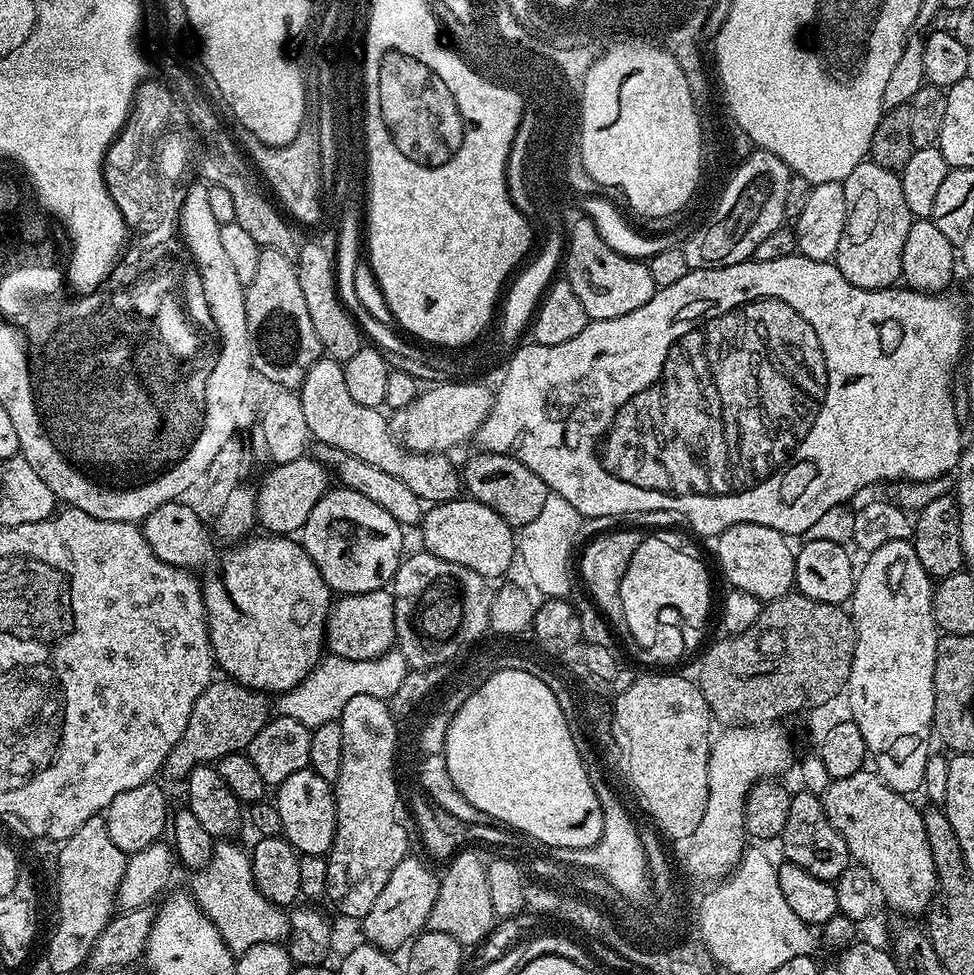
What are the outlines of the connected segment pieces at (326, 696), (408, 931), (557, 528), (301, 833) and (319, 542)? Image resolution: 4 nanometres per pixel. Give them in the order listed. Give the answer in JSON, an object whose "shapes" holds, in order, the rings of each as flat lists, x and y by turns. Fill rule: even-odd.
{"shapes":[[[398,650,387,652,385,656,373,660,351,660,328,654,298,686,275,697,274,712,276,716,294,718,294,722,302,722,302,726,309,730,326,726,326,722,331,720,339,721,342,710,346,710,346,702,350,702,350,698,355,698,358,694,371,694,379,700,390,701,408,672,406,658]],[[415,854,405,856,402,862,398,862,398,866,394,866,394,874,390,874,390,882,386,882,386,887,382,894,378,894,374,906,370,906,370,914,364,916,363,939,385,950,403,949,425,931,439,889,440,876,437,873,432,873]],[[555,490,549,491,545,504,534,518,534,522,526,522,526,526,518,532,518,560,524,563,528,571,528,580,541,592,544,598,564,598,569,594,574,584,574,572,568,569,568,563,573,563,572,547,580,536,582,518,566,498,562,498]],[[307,767,298,770,298,774,290,774,290,778,278,785,275,792,274,803,282,817,280,830,284,839,290,841,301,857,327,857,336,833,336,793,333,785]],[[336,486,325,492,318,500,318,506,310,510,310,518,306,518,302,529,302,543,306,554,310,554,314,566,318,566,322,578,333,593,345,596,366,594,379,588,387,589,405,555,403,542,392,540,392,528,394,529,393,521,389,520,386,510,382,510,378,502,370,502,366,494,358,494,349,488]]]}

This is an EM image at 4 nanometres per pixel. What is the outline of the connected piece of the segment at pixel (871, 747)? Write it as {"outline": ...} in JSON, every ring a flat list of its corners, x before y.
{"outline":[[895,540,894,542,886,542,886,546,878,546,878,550,867,553,864,565,858,568,855,573,855,584,853,586,850,599,850,615,854,622,854,630,856,631,856,645,854,646,854,662,850,670,850,678,846,689,846,697,848,696,848,708,850,718,858,726,858,730,862,732,862,738,868,747,868,755,871,763,874,765,875,771,878,773,884,783,890,785,895,792,903,792,912,794,912,791,919,789,924,783,924,775,926,774,926,762,930,755,932,740,934,741,934,729,932,727,932,719,934,718,934,658,938,650,938,642,941,633,938,631,934,622,934,606,932,605,932,594,934,591,934,580,929,576,915,554,915,547,907,540]]}

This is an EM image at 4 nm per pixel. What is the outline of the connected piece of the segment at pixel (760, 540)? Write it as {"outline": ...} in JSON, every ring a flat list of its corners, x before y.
{"outline":[[738,523,720,533,714,544,718,564,735,591,753,594,763,603,791,593,795,585,796,558,783,532,758,523]]}

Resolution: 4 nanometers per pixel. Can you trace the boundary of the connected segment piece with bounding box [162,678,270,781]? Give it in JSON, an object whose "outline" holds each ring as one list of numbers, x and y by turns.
{"outline":[[231,678,213,679,212,684,198,694,194,710,190,710,190,722,186,722,182,738,178,738,178,746,174,746,166,758,163,775,183,781,200,764,212,764,226,754,244,752,254,734,258,734,269,719,270,700,265,693,255,692]]}

